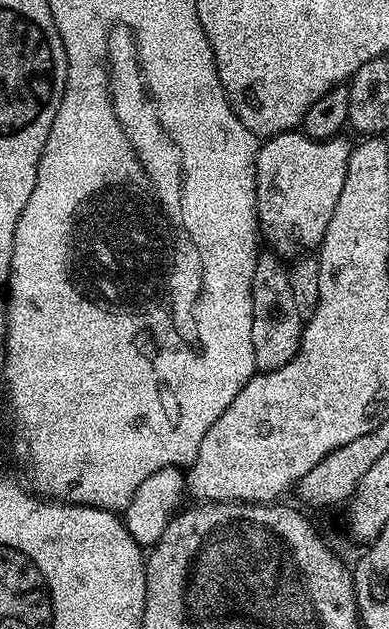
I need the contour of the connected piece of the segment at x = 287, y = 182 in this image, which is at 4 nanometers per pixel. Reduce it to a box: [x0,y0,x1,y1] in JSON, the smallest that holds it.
[255,131,353,254]

